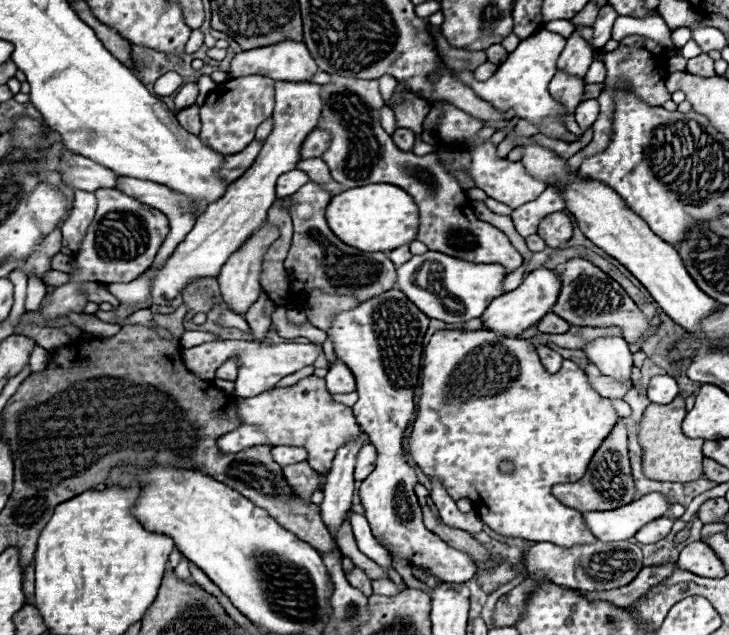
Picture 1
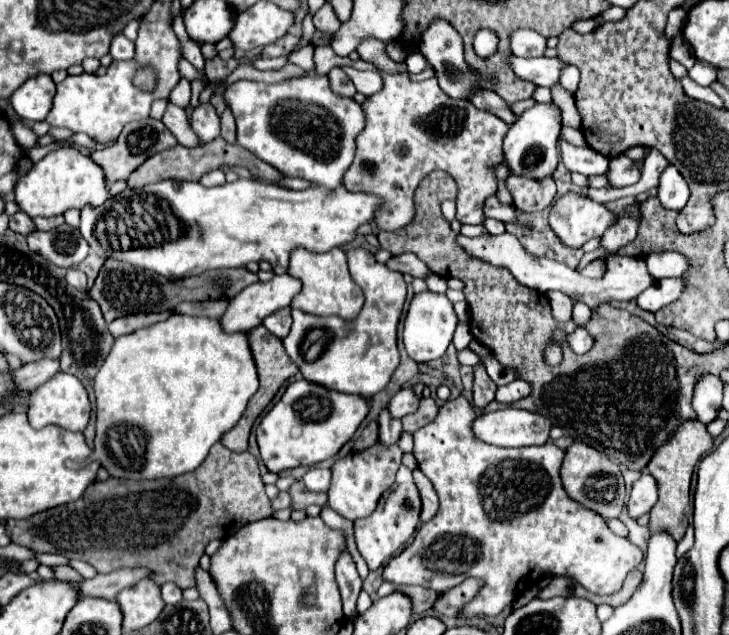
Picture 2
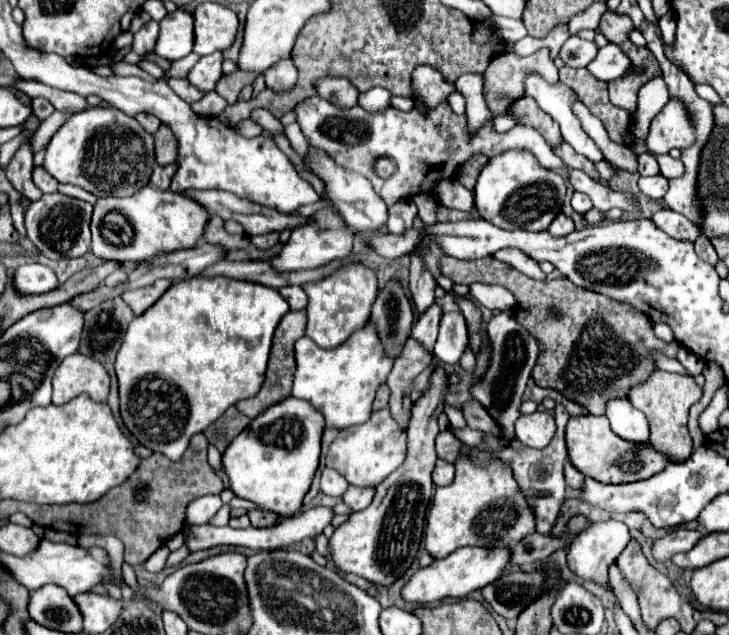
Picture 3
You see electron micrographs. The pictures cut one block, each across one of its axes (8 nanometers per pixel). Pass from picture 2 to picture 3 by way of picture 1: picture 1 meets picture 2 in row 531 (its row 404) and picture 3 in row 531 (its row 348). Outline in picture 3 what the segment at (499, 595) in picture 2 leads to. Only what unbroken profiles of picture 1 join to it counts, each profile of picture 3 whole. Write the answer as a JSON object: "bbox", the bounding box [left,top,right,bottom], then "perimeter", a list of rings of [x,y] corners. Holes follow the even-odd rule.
{"bbox":[426,446,536,558],"perimeter":[[[462,446],[456,458],[454,482],[436,488],[426,524],[426,552],[434,558],[446,558],[458,548],[510,548],[524,536],[536,532],[536,518],[520,492],[514,474],[502,460],[488,460],[484,466],[470,460],[472,446]]]}

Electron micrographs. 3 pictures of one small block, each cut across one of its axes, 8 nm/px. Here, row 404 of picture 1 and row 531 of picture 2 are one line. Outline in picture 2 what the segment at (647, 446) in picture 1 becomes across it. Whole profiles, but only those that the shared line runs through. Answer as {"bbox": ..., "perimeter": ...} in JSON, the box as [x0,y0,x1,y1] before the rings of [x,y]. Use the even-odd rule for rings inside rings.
{"bbox":[648,420,712,542],"perimeter":[[[686,420],[668,444],[658,448],[656,456],[648,464],[648,472],[656,476],[660,488],[658,488],[658,504],[650,510],[650,534],[656,532],[668,532],[676,542],[682,540],[686,528],[688,528],[688,518],[692,516],[692,504],[690,504],[690,480],[694,466],[700,462],[700,458],[712,448],[712,436],[706,432],[706,426],[700,424],[698,420]]]}

